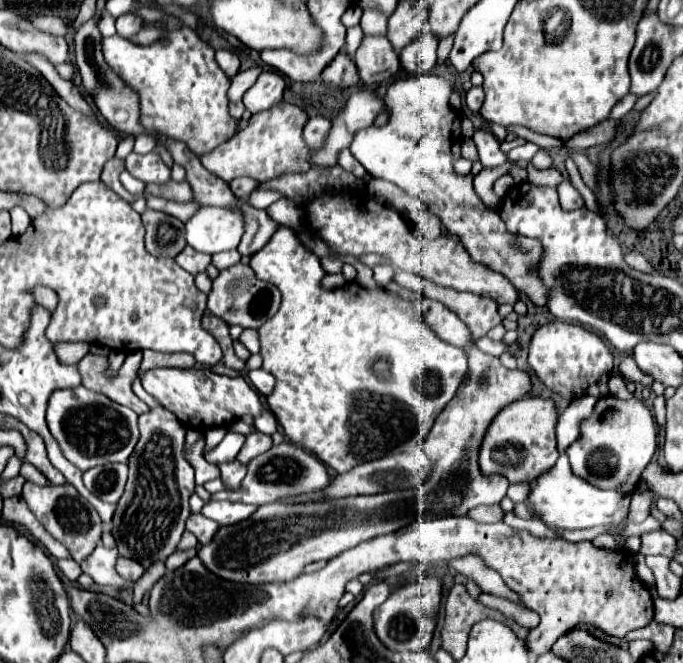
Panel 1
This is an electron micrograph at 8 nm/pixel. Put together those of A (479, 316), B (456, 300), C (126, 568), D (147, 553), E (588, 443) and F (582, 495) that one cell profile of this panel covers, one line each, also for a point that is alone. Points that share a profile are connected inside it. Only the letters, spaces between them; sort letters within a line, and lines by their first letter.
A B
C
D
E
F

